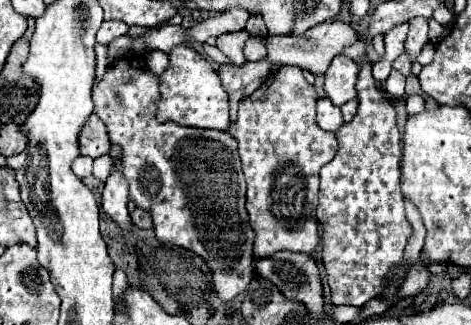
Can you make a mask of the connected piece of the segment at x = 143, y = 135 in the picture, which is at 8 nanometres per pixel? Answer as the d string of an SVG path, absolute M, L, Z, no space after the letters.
M133 55L131 57L131 65L129 66L115 66L111 69L107 69L105 77L95 85L93 89L93 103L95 103L95 113L105 121L107 125L107 133L109 133L109 139L113 143L119 143L121 149L123 149L123 173L129 181L129 197L137 203L137 207L145 209L151 213L153 217L153 229L155 229L155 235L161 243L171 243L175 247L183 247L183 249L189 249L193 253L197 253L199 257L205 259L207 267L211 269L211 275L213 275L213 291L217 293L217 297L221 301L233 301L237 295L241 295L247 285L251 283L255 271L253 271L253 241L255 241L255 233L249 225L249 215L247 215L247 209L245 209L245 177L243 177L243 171L241 171L241 159L239 159L239 153L237 153L237 141L227 133L227 131L211 131L211 129L193 129L193 127L179 127L175 123L157 123L155 119L155 103L159 99L159 81L157 81L157 75L151 75L149 71L145 73L145 63L139 55Z

